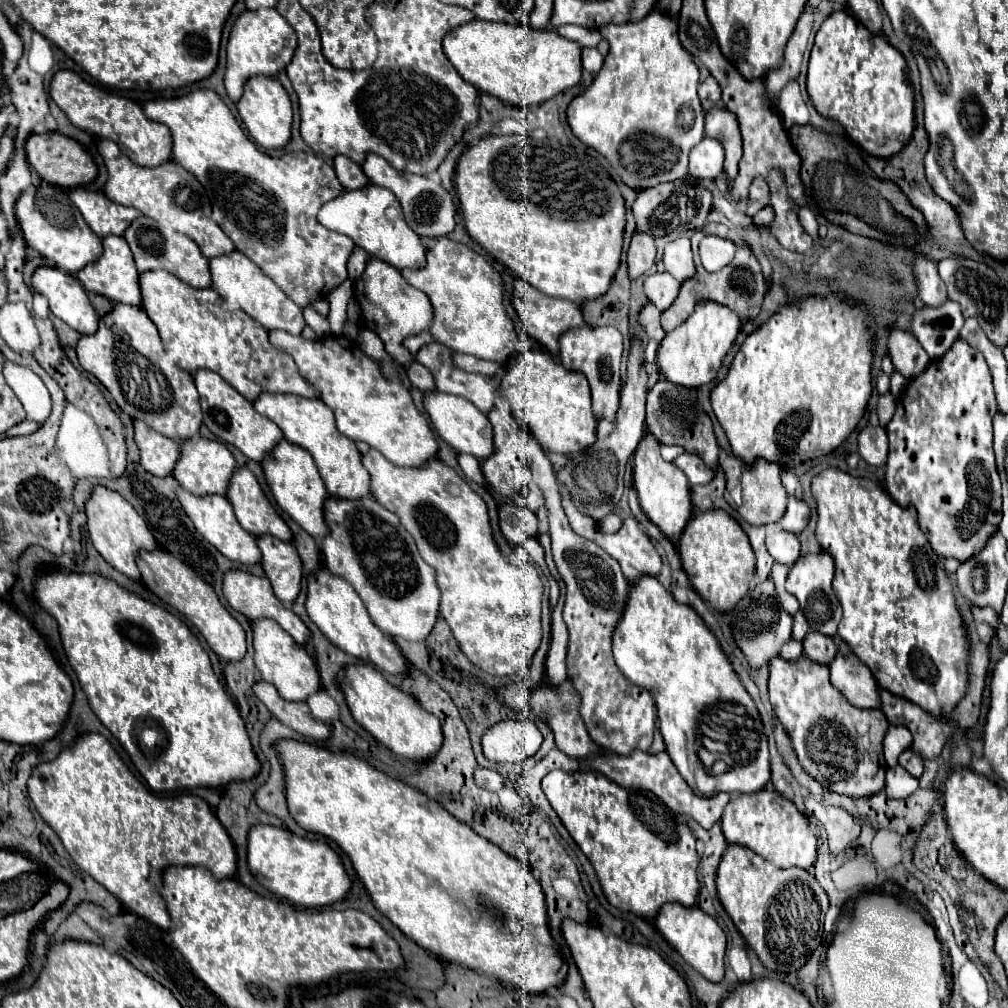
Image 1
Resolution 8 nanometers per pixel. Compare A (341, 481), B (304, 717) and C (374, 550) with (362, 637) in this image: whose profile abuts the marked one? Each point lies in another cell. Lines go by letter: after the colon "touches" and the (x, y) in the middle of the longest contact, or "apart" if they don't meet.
A: apart
B: apart
C: touches (361, 600)

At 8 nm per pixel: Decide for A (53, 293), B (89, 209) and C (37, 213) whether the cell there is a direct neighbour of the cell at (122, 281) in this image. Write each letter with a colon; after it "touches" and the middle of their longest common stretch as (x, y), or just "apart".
A: touches (80, 283)
B: touches (112, 235)
C: touches (94, 260)

